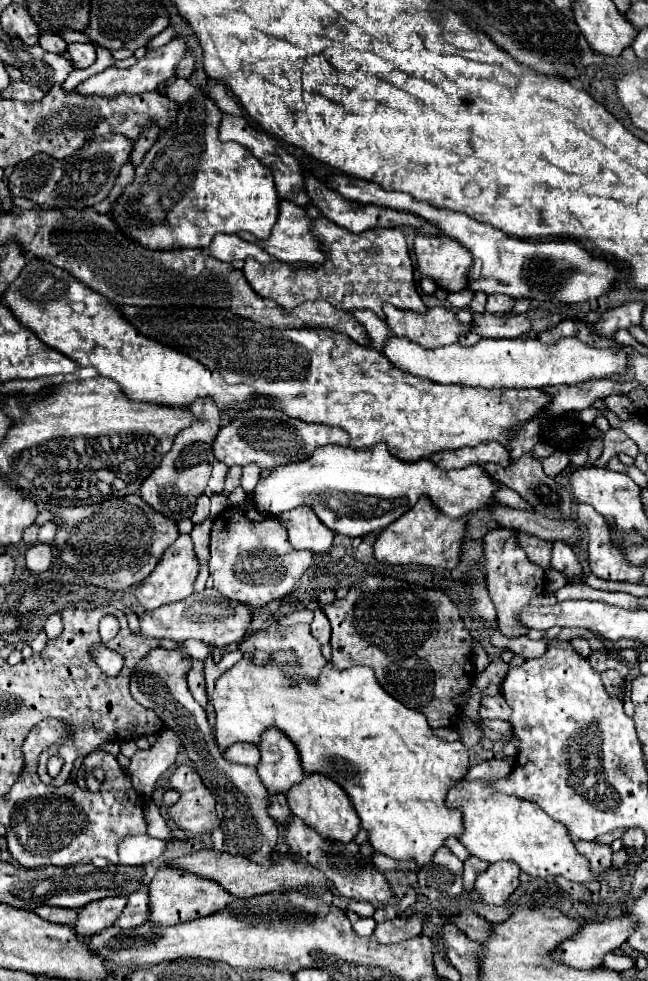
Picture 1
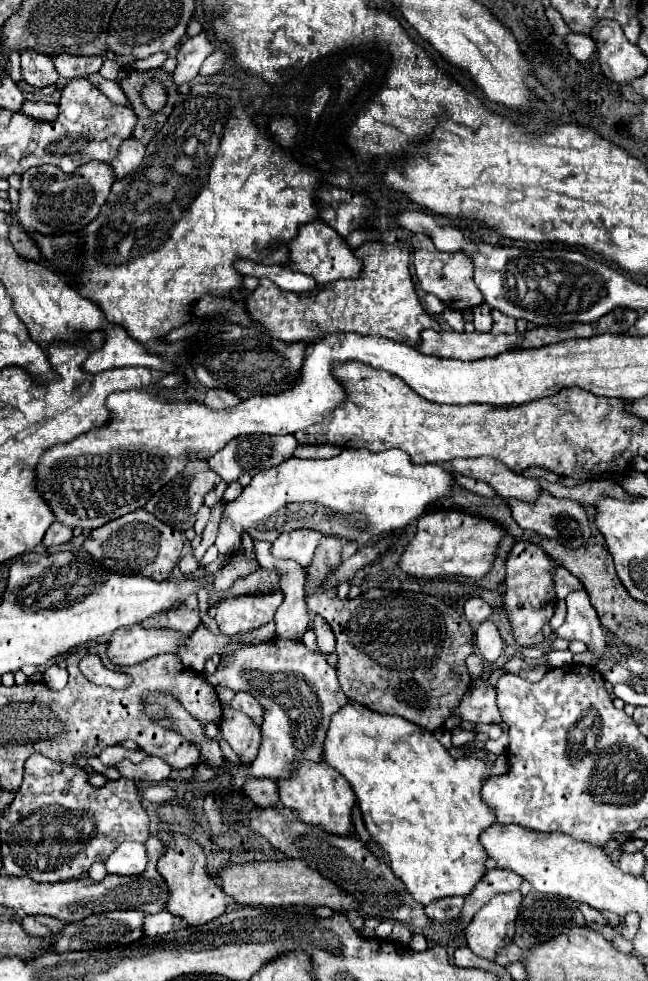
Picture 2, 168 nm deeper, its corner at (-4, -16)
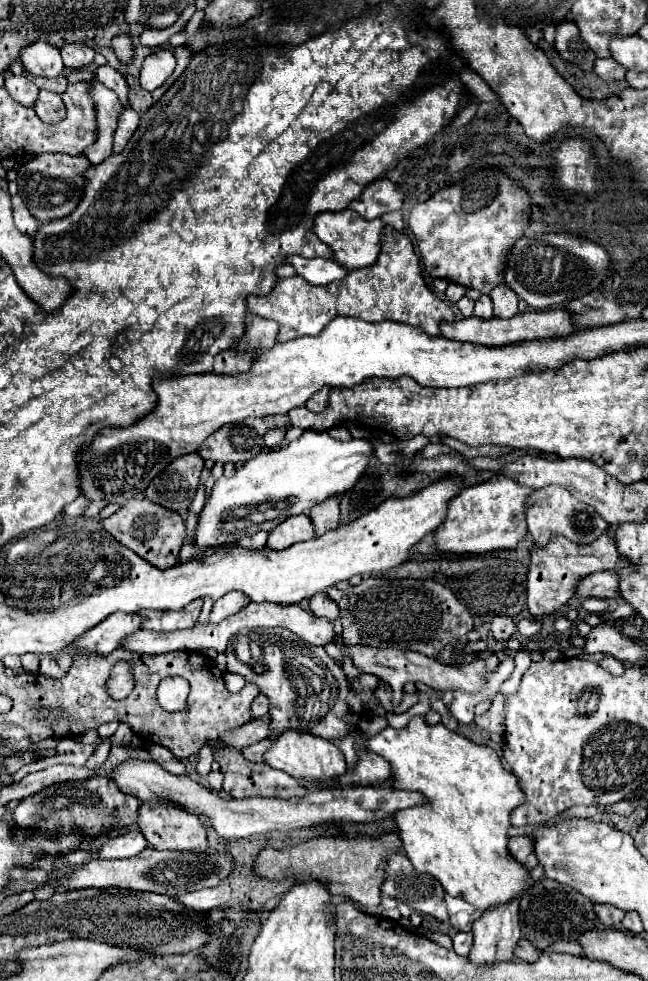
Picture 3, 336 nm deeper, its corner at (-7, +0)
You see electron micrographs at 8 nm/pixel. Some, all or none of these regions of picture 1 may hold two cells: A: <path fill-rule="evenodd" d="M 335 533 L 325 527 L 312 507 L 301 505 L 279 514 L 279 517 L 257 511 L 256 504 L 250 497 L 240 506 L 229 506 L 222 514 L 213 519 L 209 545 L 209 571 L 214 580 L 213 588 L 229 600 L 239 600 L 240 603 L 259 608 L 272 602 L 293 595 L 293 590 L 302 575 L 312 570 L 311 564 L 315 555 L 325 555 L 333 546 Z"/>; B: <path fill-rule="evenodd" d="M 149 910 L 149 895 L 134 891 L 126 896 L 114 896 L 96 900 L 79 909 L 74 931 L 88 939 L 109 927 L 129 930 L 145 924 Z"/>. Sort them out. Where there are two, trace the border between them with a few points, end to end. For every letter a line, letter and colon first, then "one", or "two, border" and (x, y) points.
A: two, border (279, 517), (286, 529), (286, 537), (289, 543), (296, 549), (311, 550), (315, 554)
B: two, border (127, 897), (123, 910), (113, 921), (113, 926)

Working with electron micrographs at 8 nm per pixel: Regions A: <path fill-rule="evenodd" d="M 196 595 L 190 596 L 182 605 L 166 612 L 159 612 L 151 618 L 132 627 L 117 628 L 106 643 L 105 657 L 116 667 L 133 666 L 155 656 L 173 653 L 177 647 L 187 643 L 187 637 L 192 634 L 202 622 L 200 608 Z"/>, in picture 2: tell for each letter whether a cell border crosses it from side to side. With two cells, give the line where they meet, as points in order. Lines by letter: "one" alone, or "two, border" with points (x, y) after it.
A: two, border (140, 625), (146, 628), (168, 627), (187, 636)

